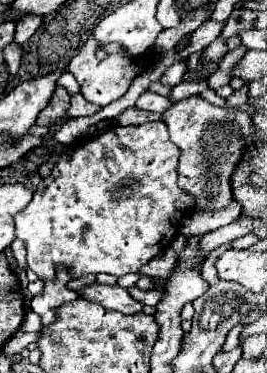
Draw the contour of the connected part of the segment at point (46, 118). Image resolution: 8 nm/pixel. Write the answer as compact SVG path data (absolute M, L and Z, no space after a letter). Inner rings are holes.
M57 88L49 100L49 104L39 112L37 116L37 126L49 126L55 120L67 116L67 106L69 106L69 94L65 88Z

